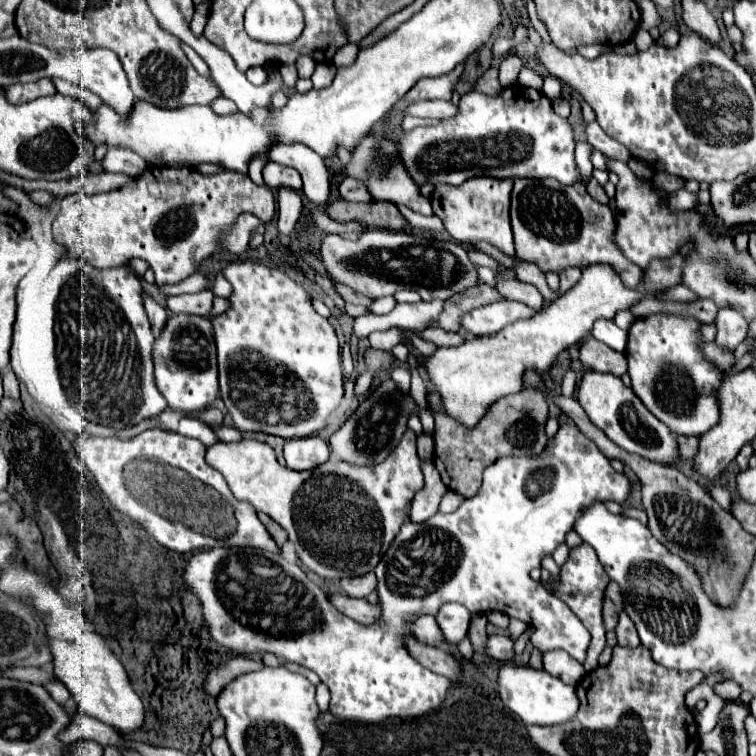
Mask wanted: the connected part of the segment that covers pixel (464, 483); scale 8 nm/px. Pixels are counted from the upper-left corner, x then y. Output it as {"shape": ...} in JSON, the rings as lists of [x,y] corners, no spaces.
{"shape":[[[534,390],[502,396],[502,400],[496,400],[496,404],[488,408],[488,416],[484,416],[476,428],[464,428],[464,424],[456,424],[456,420],[452,420],[452,416],[444,416],[444,412],[434,414],[434,466],[440,472],[442,482],[464,498],[472,498],[480,490],[484,468],[494,464],[498,458],[536,456],[546,448],[546,418],[546,398]]]}

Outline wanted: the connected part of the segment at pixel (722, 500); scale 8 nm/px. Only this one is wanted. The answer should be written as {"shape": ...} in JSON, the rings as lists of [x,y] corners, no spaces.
{"shape":[[[710,486],[710,494],[712,494],[712,498],[714,498],[724,510],[730,512],[730,508],[732,508],[732,504],[734,504],[734,498],[732,498],[732,494],[730,494],[726,488],[722,488],[722,486]]]}

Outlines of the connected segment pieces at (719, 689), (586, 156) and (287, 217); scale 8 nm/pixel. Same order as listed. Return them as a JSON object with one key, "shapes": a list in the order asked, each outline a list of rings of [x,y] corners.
{"shapes":[[[[716,682],[712,688],[714,688],[714,692],[716,692],[720,698],[724,698],[724,700],[738,700],[738,696],[740,696],[740,692],[742,692],[736,682]]],[[[578,142],[576,144],[576,164],[578,164],[578,170],[580,170],[584,182],[588,182],[592,178],[590,156],[592,156],[592,146],[588,142]]],[[[292,188],[278,190],[278,230],[286,236],[294,234],[294,224],[302,214],[302,198]]]]}

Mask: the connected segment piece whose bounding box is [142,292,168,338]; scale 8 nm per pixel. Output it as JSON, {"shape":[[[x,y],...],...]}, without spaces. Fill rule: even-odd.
{"shape":[[[146,292],[142,294],[142,300],[144,300],[144,308],[146,308],[146,312],[148,312],[148,318],[150,318],[150,322],[152,322],[154,336],[158,338],[158,334],[160,334],[166,318],[168,318],[168,310],[166,310],[162,304],[158,304],[158,302],[156,302],[150,294],[146,294]]]}

